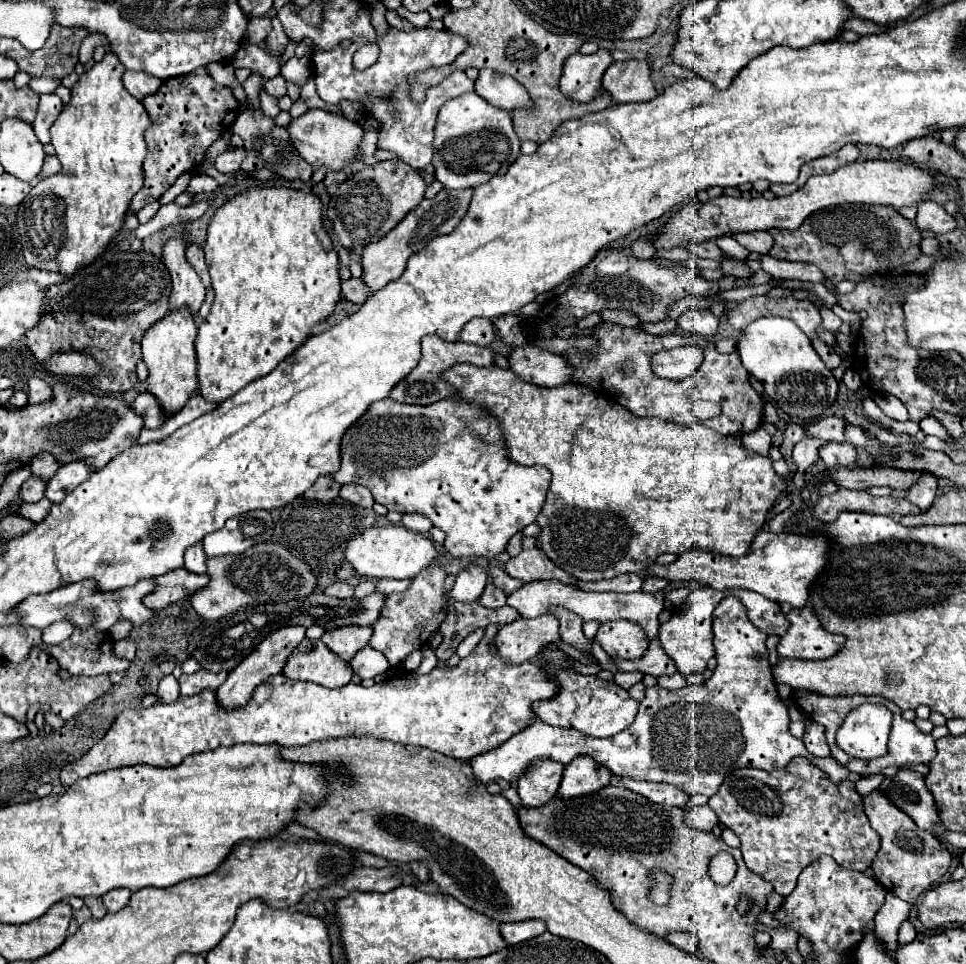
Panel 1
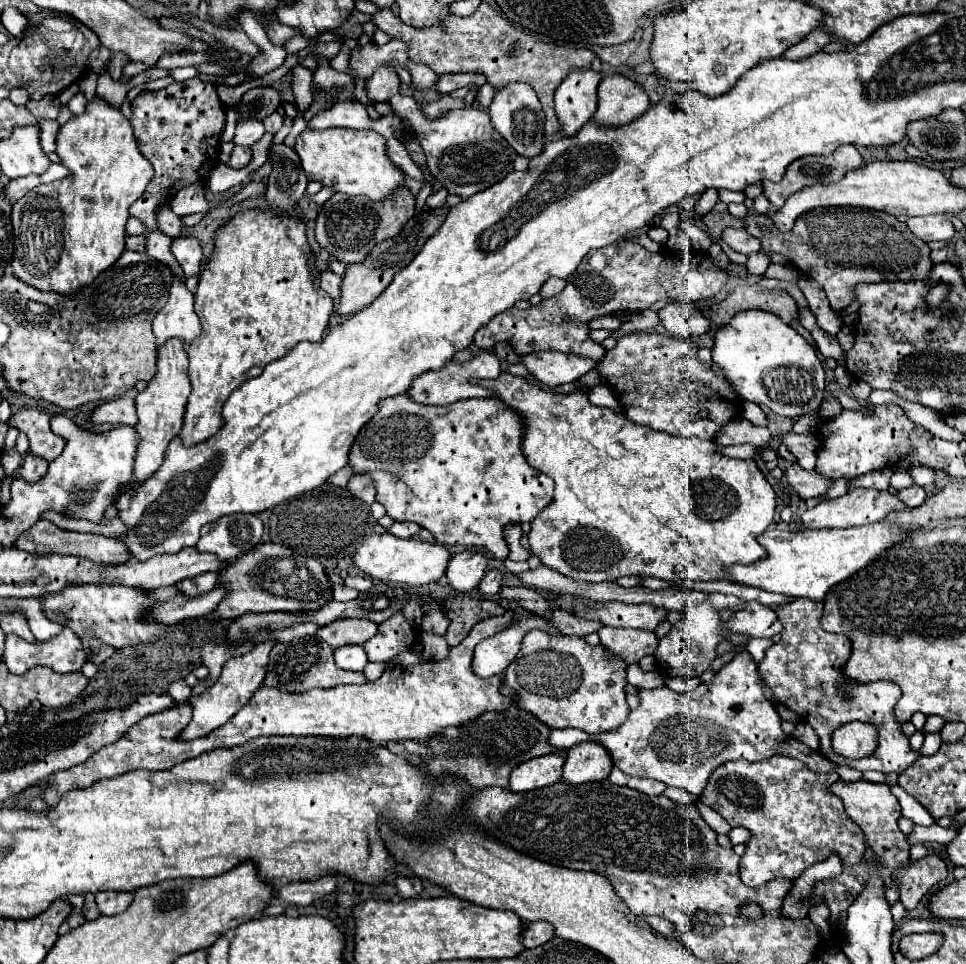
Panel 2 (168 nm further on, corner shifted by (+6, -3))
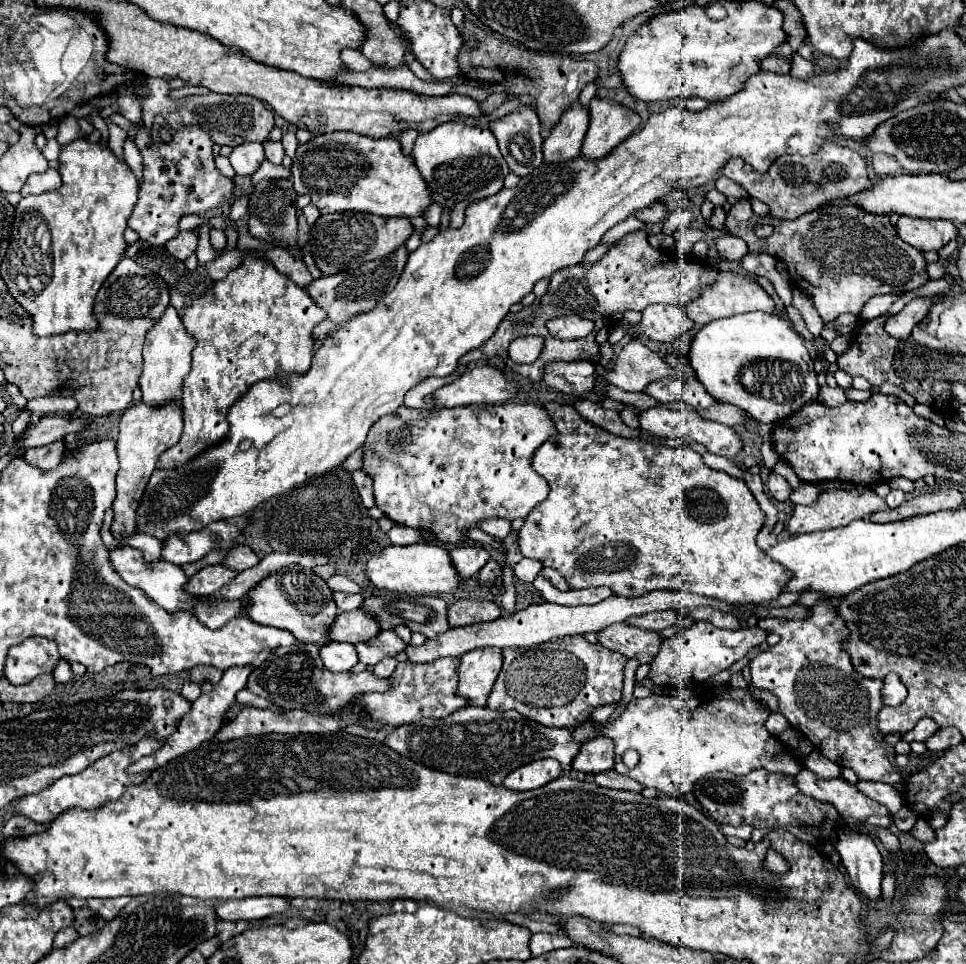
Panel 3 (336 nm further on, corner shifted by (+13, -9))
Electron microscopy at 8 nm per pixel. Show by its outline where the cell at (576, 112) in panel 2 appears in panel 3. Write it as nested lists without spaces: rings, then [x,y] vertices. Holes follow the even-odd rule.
[[[578,100],[570,104],[562,112],[558,124],[550,130],[550,136],[544,140],[544,160],[564,162],[568,158],[576,158],[588,130],[588,120],[588,110]]]

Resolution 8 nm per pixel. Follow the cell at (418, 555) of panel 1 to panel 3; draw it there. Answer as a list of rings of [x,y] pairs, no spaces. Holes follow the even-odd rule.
[[[422,542],[410,546],[384,546],[366,562],[364,574],[374,586],[402,594],[444,594],[456,590],[460,584],[456,568],[450,562],[448,550]]]

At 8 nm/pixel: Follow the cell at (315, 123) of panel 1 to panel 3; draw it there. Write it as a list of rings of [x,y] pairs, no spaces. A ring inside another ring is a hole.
[[[332,132],[332,134],[320,134],[314,136],[310,142],[300,144],[292,162],[292,180],[298,194],[310,194],[312,204],[322,214],[332,212],[368,212],[378,216],[422,216],[424,208],[432,204],[430,192],[426,182],[420,178],[420,172],[416,170],[416,164],[412,158],[406,158],[400,152],[400,144],[394,138],[368,138],[354,132]]]

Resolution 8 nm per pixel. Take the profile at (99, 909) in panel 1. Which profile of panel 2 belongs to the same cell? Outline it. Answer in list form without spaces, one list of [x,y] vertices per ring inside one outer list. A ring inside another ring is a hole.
[[[85,894],[85,904],[81,908],[81,914],[85,916],[85,920],[97,920],[101,916],[97,904],[95,904],[95,898],[93,894]]]

